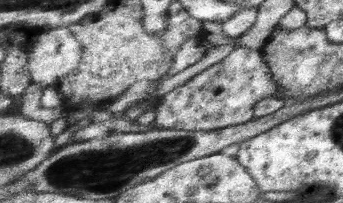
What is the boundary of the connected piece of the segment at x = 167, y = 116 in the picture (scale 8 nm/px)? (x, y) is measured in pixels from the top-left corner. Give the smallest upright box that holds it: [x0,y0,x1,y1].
[152,47,284,131]

